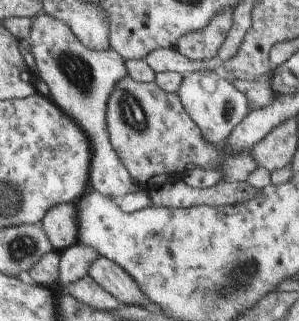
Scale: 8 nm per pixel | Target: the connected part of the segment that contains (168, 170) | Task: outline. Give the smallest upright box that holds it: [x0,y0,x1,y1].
[106,76,257,191]

